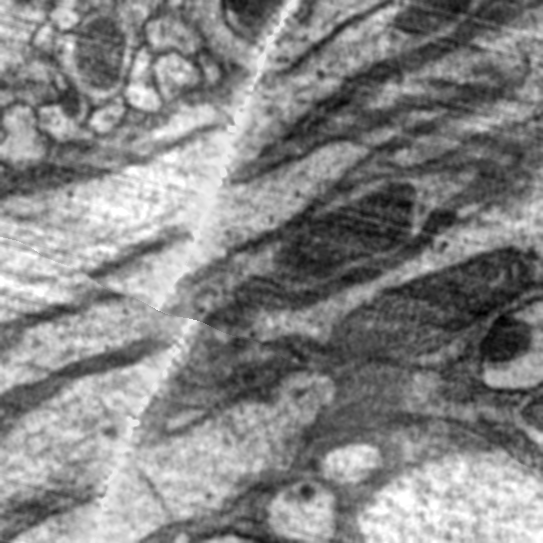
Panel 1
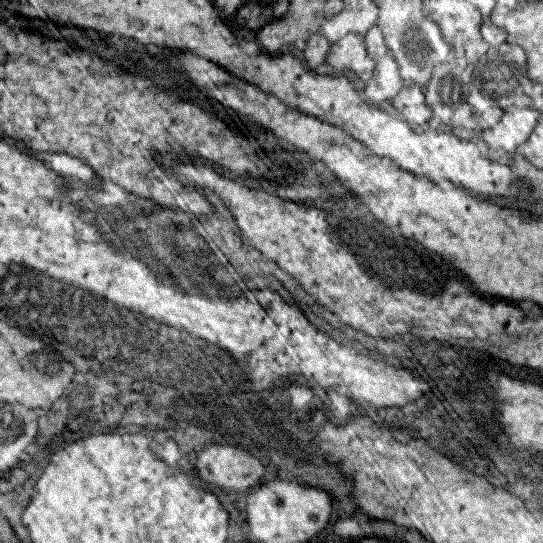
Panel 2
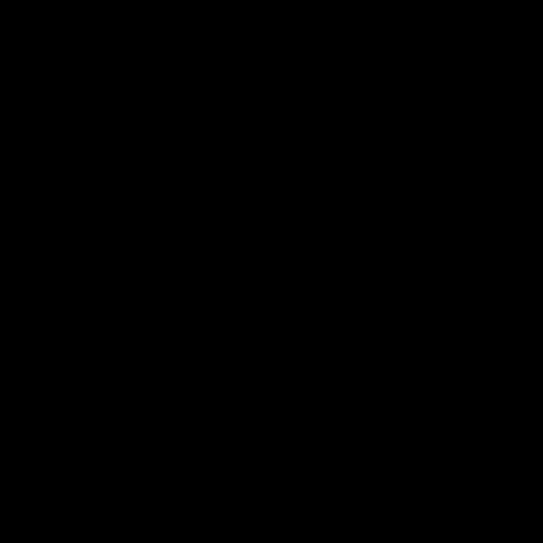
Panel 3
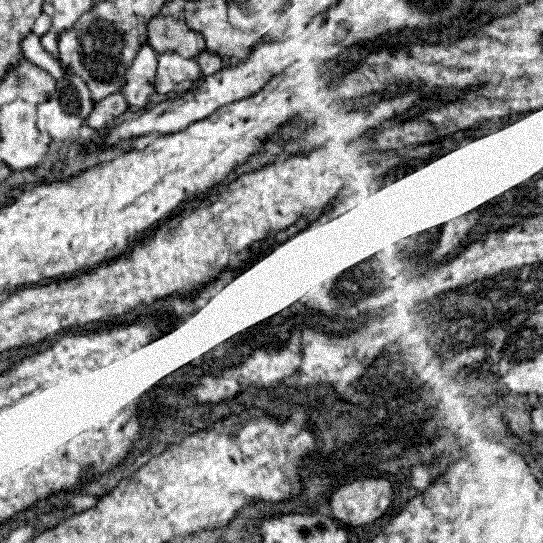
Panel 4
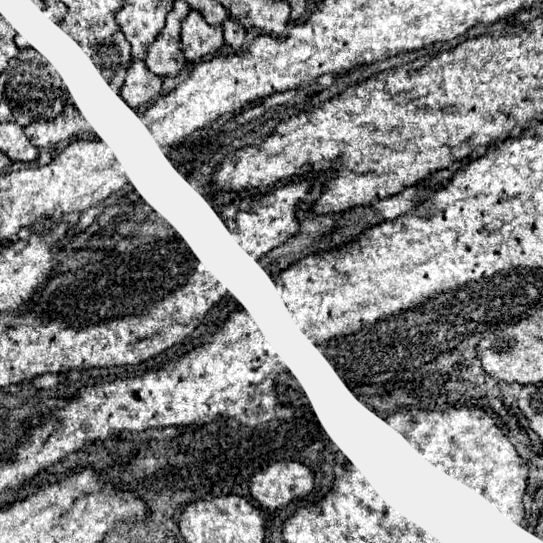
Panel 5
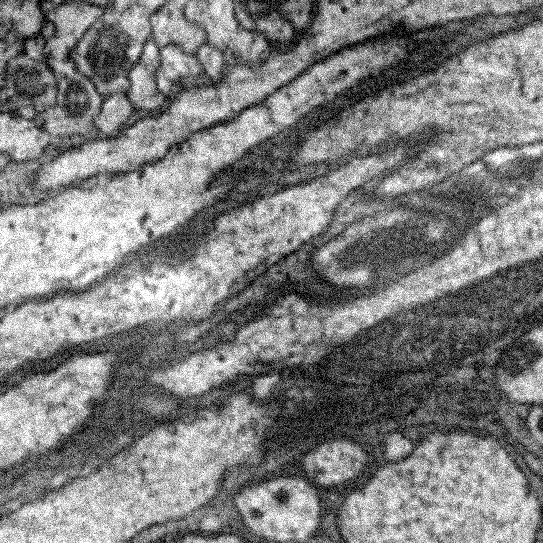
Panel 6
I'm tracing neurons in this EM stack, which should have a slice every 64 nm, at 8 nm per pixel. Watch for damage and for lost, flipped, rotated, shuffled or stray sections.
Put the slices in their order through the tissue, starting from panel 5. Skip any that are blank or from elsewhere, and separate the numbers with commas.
5, 2, 6, 4, 1

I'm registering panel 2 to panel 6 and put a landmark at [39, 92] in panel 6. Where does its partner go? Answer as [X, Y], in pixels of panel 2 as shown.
[487, 87]

